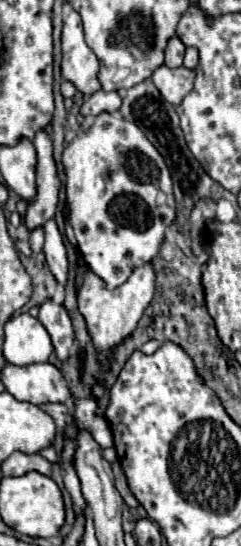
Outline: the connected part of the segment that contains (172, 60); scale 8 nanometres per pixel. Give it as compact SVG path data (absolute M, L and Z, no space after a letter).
M172 38L166 48L166 62L164 64L168 68L180 68L182 60L184 60L184 52L186 52L186 46L178 38Z

